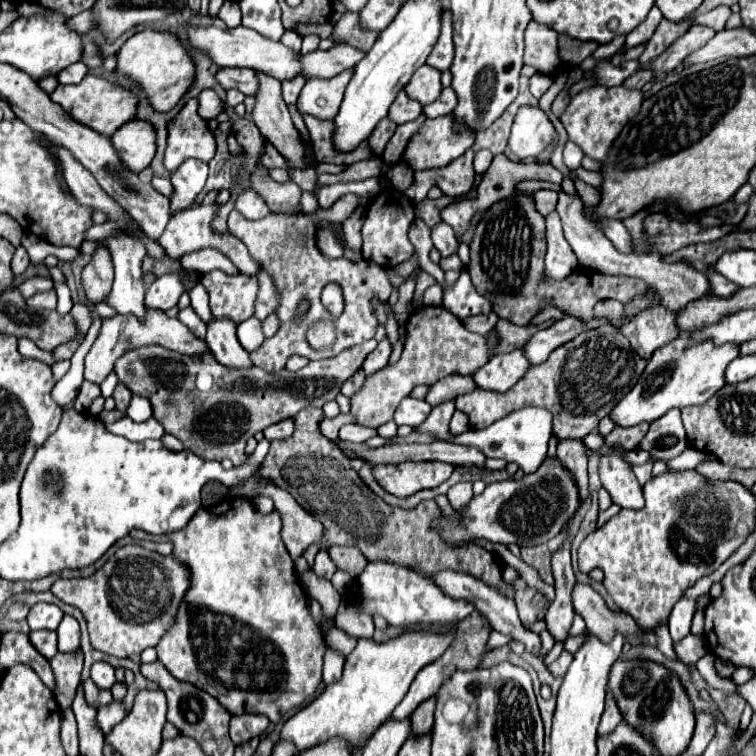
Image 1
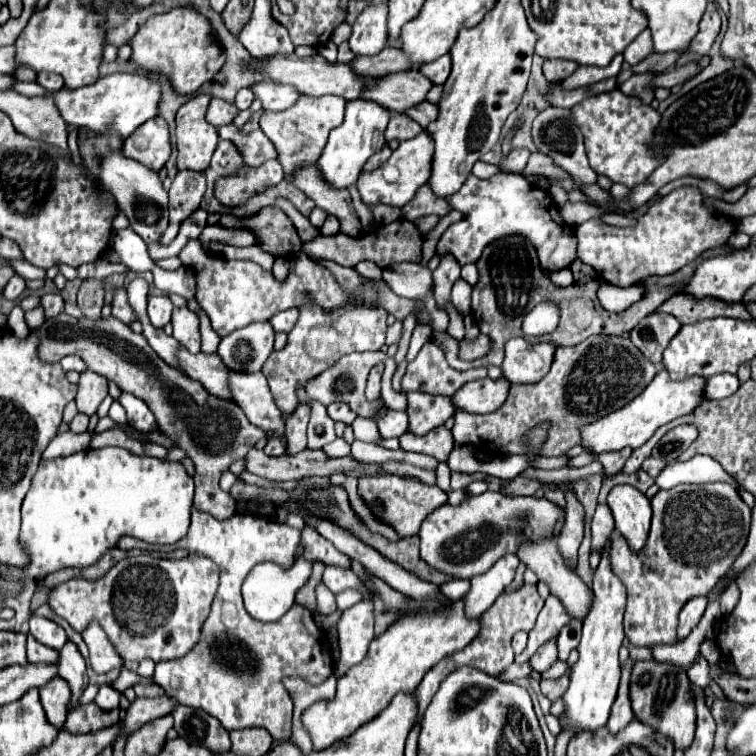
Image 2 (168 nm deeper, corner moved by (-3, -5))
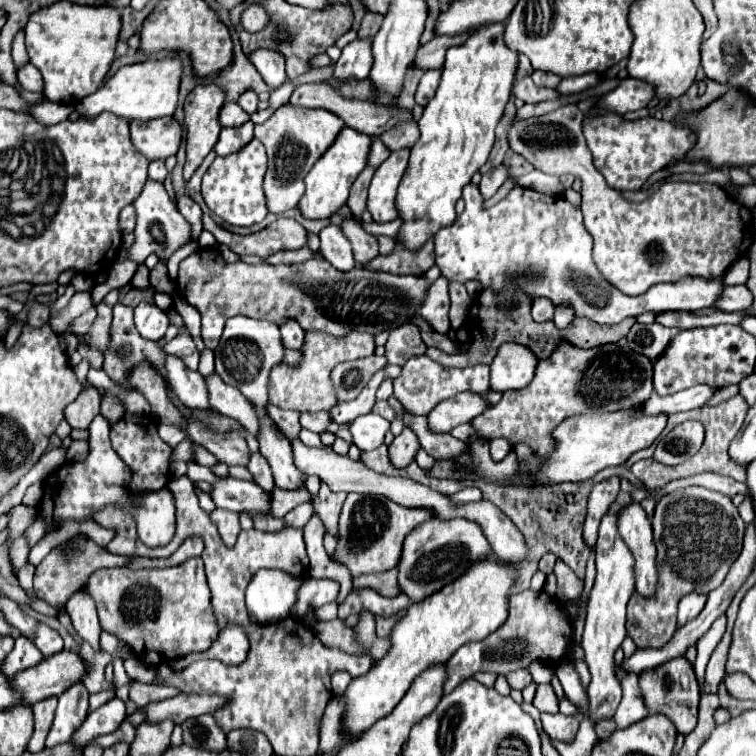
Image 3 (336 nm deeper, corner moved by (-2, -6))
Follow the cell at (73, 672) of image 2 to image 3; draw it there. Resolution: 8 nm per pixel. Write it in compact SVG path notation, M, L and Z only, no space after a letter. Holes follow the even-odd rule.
M75 682L75 686L59 694L59 706L45 746L51 748L55 744L67 742L71 734L75 734L75 730L85 722L87 714L89 714L89 692L83 682Z

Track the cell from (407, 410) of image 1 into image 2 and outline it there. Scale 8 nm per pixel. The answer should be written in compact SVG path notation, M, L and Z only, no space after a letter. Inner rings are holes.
M386 411L384 417L376 419L376 425L382 439L400 437L408 431L408 415L406 411Z

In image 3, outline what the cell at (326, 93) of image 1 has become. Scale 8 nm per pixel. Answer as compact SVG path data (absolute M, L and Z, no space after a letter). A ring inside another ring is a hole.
M289 104L277 108L267 122L255 126L255 138L263 142L269 156L269 166L267 166L265 184L263 184L269 212L281 214L299 204L305 192L303 178L313 168L313 164L321 158L321 154L329 148L329 144L333 144L333 140L337 138L343 126L345 122L337 114L325 108L307 110L307 108L289 106Z

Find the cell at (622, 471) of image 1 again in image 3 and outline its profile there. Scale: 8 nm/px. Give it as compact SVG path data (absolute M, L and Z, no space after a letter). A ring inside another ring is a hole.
M635 502L623 506L617 516L617 528L635 558L635 586L639 594L651 596L657 584L655 544L653 544L651 522L643 506Z

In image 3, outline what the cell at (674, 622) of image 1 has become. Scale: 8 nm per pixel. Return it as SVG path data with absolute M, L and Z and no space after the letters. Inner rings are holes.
M697 592L687 594L687 596L679 602L677 626L683 626L683 624L687 624L689 620L693 620L693 618L703 610L705 600L707 600L707 596L705 596L705 594L697 594Z

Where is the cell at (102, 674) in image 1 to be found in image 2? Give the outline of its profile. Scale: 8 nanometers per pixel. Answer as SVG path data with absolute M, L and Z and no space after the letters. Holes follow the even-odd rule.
M104 683L94 699L94 703L98 705L98 709L102 711L112 711L112 709L118 709L118 703L120 703L120 693L116 689L112 689L108 683Z

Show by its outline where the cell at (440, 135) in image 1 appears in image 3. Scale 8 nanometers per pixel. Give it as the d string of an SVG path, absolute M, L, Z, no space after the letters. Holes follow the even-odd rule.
M401 148L397 152L391 152L391 156L375 170L367 200L367 210L371 212L375 222L389 222L397 218L395 196L399 182L407 172L407 164L409 148Z

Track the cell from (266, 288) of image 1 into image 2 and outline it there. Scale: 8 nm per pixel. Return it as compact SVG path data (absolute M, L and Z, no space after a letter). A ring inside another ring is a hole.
M286 309L282 313L276 313L276 317L270 319L270 325L274 327L274 331L290 333L292 325L296 325L296 321L298 321L298 309Z

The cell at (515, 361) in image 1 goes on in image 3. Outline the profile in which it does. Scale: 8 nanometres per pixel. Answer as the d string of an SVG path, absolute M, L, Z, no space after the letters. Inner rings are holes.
M459 392L453 398L439 402L439 406L435 406L435 410L427 414L427 418L429 418L429 426L435 432L451 432L451 428L471 422L471 418L483 414L487 408L489 402L485 400L483 394Z

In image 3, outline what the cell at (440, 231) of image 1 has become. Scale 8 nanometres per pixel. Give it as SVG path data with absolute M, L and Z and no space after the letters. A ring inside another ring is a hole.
M441 276L437 278L425 294L425 302L421 306L421 316L431 322L433 330L439 330L441 334L449 332L449 278Z

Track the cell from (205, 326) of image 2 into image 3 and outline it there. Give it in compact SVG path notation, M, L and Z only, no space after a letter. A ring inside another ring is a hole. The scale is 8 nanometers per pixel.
M205 348L205 350L201 352L201 362L199 362L199 372L201 372L203 376L207 376L207 374L211 374L211 372L213 372L213 350Z

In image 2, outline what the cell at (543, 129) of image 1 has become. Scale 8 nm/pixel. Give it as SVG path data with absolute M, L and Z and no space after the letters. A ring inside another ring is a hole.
M512 149L512 151L498 163L498 169L500 169L502 173L522 175L526 163L528 163L528 151L526 151L526 149Z

